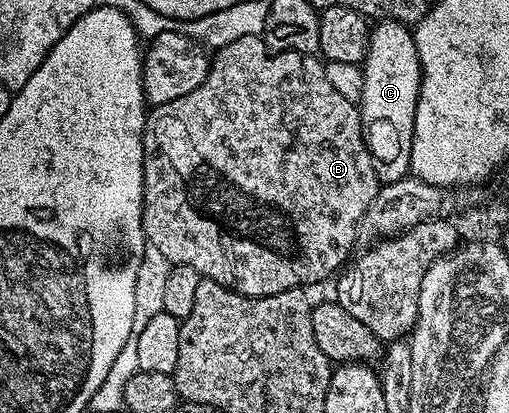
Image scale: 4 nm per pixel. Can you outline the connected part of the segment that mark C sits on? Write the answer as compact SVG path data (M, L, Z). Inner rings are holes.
M396 19L378 22L369 33L369 47L363 62L363 93L361 94L361 130L365 132L365 144L375 165L375 173L382 184L394 183L406 178L411 171L411 149L415 129L415 109L421 88L421 62L413 32L406 24Z

